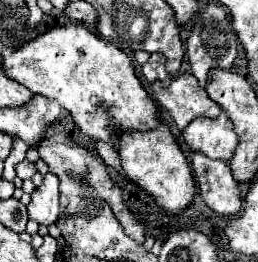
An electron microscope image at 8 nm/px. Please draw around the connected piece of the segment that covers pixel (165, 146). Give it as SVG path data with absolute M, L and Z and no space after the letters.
M159 121L159 127L151 131L121 131L115 135L115 149L121 157L125 175L141 189L151 193L165 213L177 215L191 203L195 195L193 175L175 135L169 129L169 123Z

